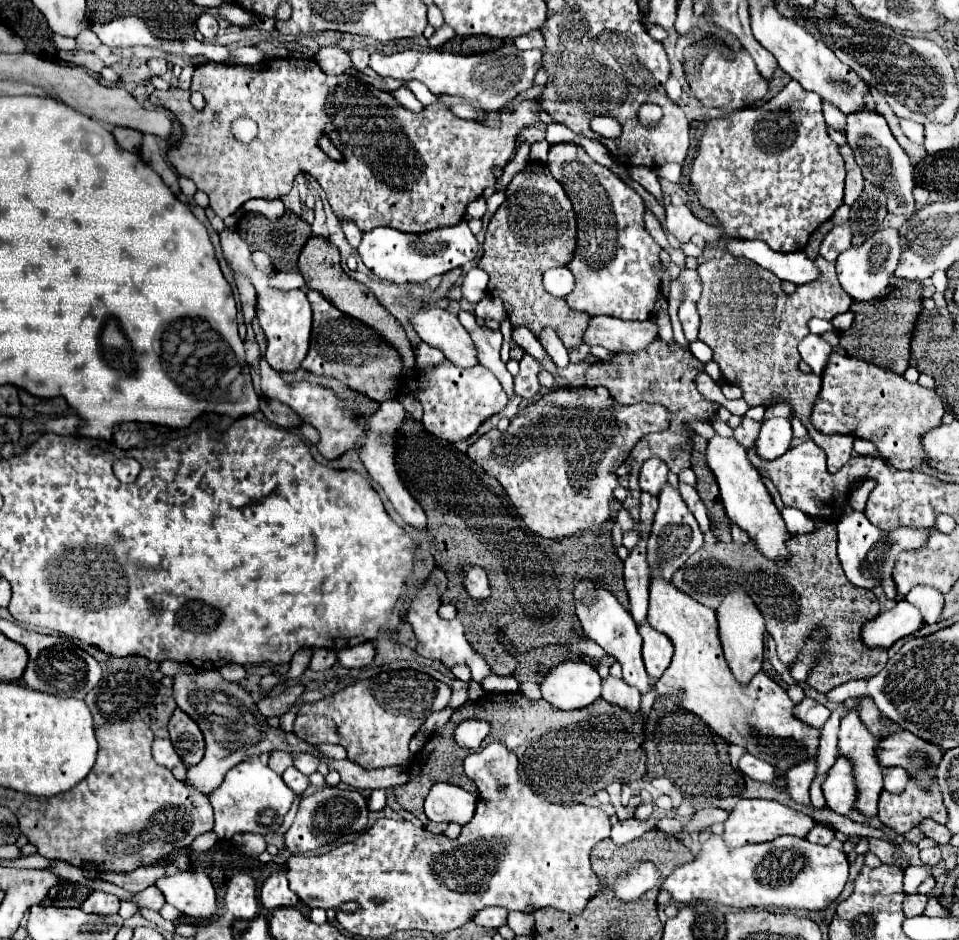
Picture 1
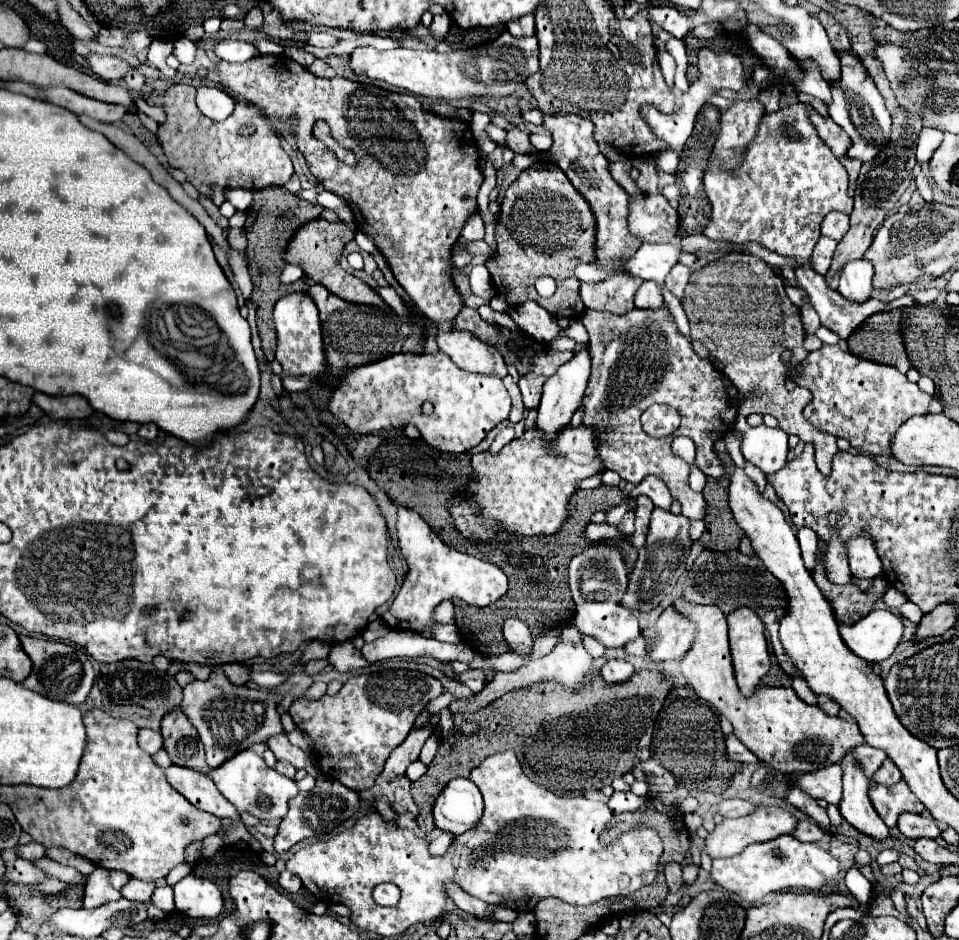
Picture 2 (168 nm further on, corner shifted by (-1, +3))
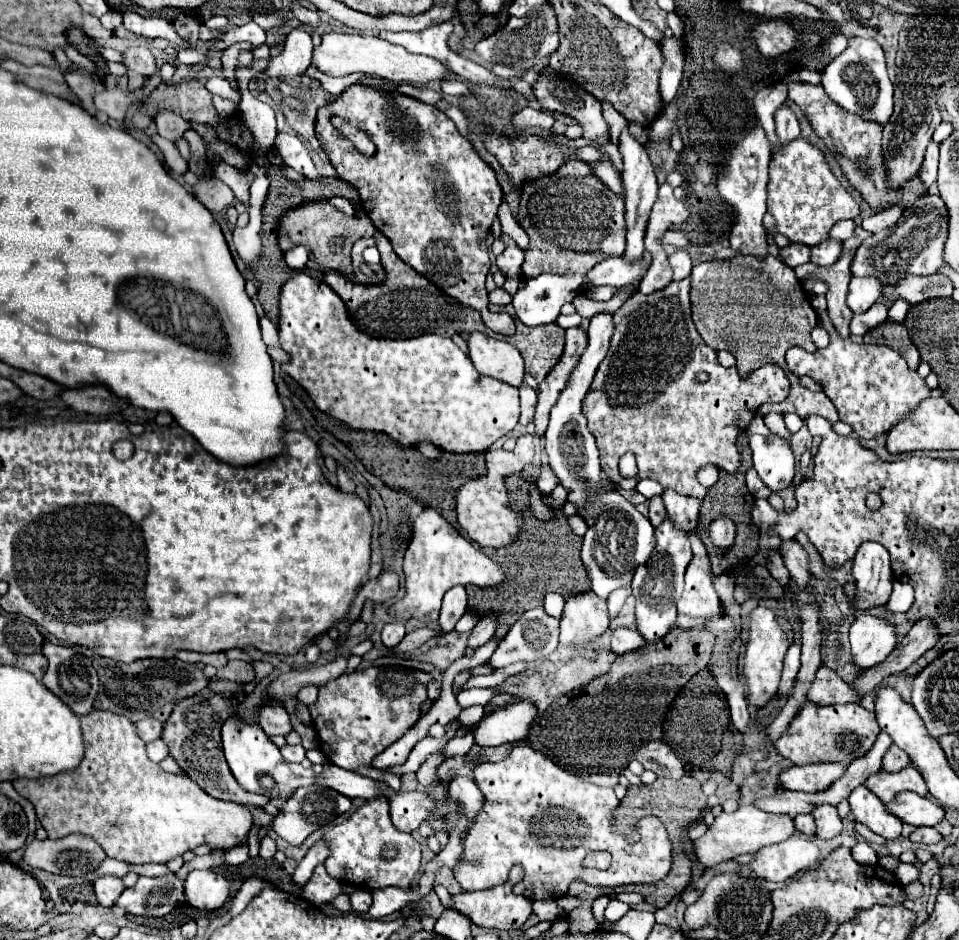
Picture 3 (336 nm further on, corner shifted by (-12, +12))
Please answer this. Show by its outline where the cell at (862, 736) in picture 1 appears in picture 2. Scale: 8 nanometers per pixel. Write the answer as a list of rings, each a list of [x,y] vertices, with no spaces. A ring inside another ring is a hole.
[[[849,752],[843,758],[841,766],[843,766],[843,798],[839,802],[841,816],[861,834],[871,836],[875,840],[885,840],[889,836],[889,828],[885,826],[885,822],[881,822],[867,794],[871,780],[855,764],[853,752]]]

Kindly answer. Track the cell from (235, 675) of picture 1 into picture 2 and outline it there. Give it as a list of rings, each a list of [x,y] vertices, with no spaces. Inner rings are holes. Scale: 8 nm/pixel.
[[[253,672],[251,680],[261,688],[277,688],[287,680],[287,674],[275,674],[275,672]]]

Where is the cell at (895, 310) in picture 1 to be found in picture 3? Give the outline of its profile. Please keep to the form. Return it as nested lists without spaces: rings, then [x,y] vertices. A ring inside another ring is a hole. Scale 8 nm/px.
[[[884,321],[882,325],[870,329],[864,335],[864,343],[876,343],[876,345],[886,345],[890,349],[896,349],[906,361],[912,371],[916,371],[920,363],[920,355],[916,345],[912,345],[908,331],[904,323],[894,323],[894,321]]]

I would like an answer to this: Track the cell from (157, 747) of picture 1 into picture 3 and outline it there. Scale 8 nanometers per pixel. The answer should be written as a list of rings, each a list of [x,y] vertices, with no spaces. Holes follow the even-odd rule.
[[[148,717],[144,721],[138,721],[136,723],[136,729],[138,729],[138,735],[142,737],[144,743],[150,743],[150,741],[156,741],[162,737],[162,729],[164,729],[164,723],[154,719],[154,717]]]

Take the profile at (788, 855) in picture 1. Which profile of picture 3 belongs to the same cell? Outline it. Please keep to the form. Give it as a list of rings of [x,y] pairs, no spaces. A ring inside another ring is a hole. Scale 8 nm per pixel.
[[[792,835],[782,843],[762,847],[748,863],[752,873],[770,883],[782,883],[798,871],[812,869],[820,863],[820,849],[802,835]]]

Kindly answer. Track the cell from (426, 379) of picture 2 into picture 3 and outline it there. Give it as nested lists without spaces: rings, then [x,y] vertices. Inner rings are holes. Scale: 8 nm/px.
[[[306,273],[288,279],[280,291],[278,333],[282,349],[290,355],[290,361],[282,365],[282,371],[310,393],[320,411],[344,421],[352,429],[384,431],[402,447],[430,441],[444,451],[472,453],[486,451],[518,423],[518,389],[504,381],[480,375],[468,355],[462,353],[450,337],[428,333],[396,341],[372,339],[352,325],[340,297],[326,283],[316,281]]]

